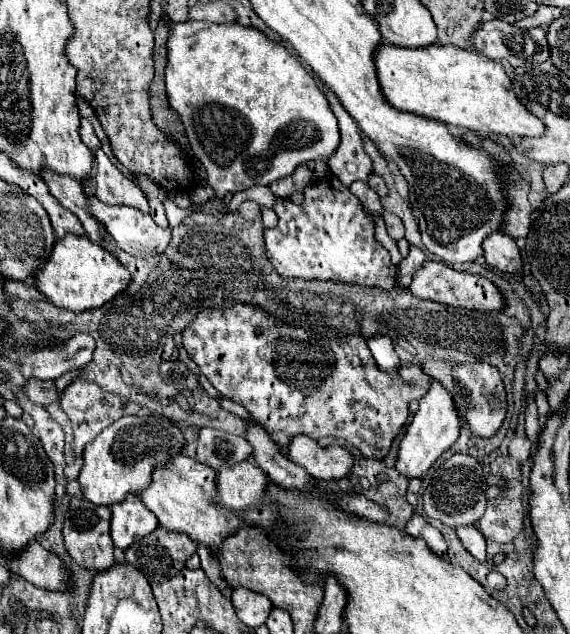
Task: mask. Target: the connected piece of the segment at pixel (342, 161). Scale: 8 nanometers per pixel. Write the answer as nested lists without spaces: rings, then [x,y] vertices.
[[[309,69],[309,73],[315,77],[317,87],[325,93],[325,97],[331,105],[331,111],[339,121],[341,143],[339,143],[337,151],[333,153],[333,157],[329,157],[329,161],[327,161],[329,169],[341,179],[343,185],[351,185],[353,181],[367,181],[371,175],[371,159],[363,151],[363,143],[361,143],[357,123],[343,109],[339,99],[333,97],[333,93],[325,87],[325,83],[321,83],[321,79],[317,79],[317,73],[313,73],[313,69]]]

